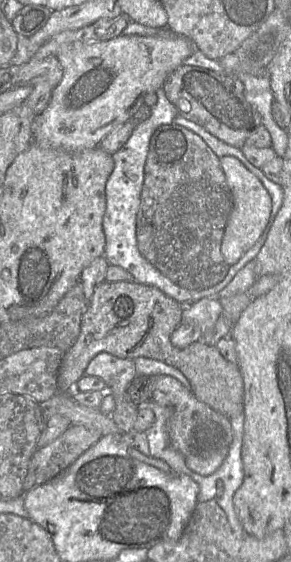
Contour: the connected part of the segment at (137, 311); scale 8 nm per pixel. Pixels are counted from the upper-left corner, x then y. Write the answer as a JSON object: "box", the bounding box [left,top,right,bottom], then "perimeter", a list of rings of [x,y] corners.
{"box":[58,281,244,418],"perimeter":[[[104,281],[93,292],[85,309],[80,327],[80,334],[74,345],[64,353],[58,372],[58,391],[71,394],[77,382],[85,375],[90,361],[100,353],[108,353],[120,359],[135,360],[148,358],[161,361],[178,369],[189,381],[194,396],[214,411],[227,418],[243,414],[244,387],[238,365],[227,361],[215,346],[198,341],[186,348],[177,348],[171,343],[171,335],[182,321],[184,305],[167,296],[156,287],[144,285],[136,281]]]}

